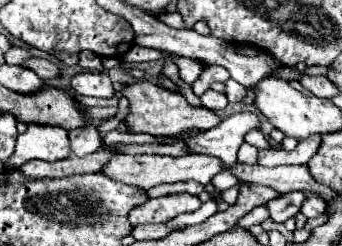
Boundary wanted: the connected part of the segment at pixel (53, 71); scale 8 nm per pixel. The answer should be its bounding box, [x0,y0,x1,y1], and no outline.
[22,57,60,79]

